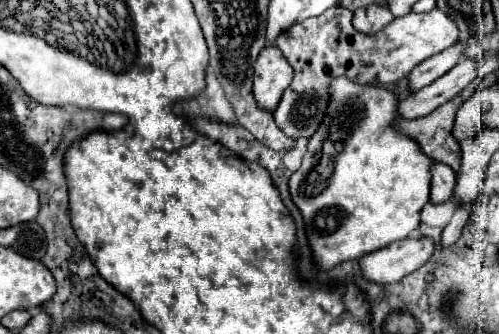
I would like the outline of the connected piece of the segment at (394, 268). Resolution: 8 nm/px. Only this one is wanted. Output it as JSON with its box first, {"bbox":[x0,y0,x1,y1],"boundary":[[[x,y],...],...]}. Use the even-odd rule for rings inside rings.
{"bbox":[360,239,434,285],"boundary":[[[402,239],[360,259],[360,273],[372,283],[390,285],[410,275],[430,259],[434,243],[430,239]]]}

